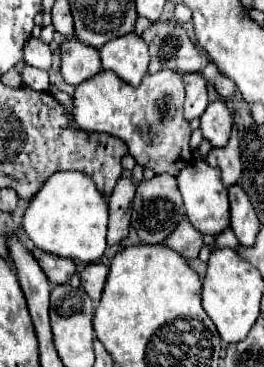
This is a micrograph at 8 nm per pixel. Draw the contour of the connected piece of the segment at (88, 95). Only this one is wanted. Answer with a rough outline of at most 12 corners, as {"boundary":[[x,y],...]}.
{"boundary":[[110,70],[76,88],[82,130],[120,138],[142,168],[194,160],[172,70],[138,88]]}

